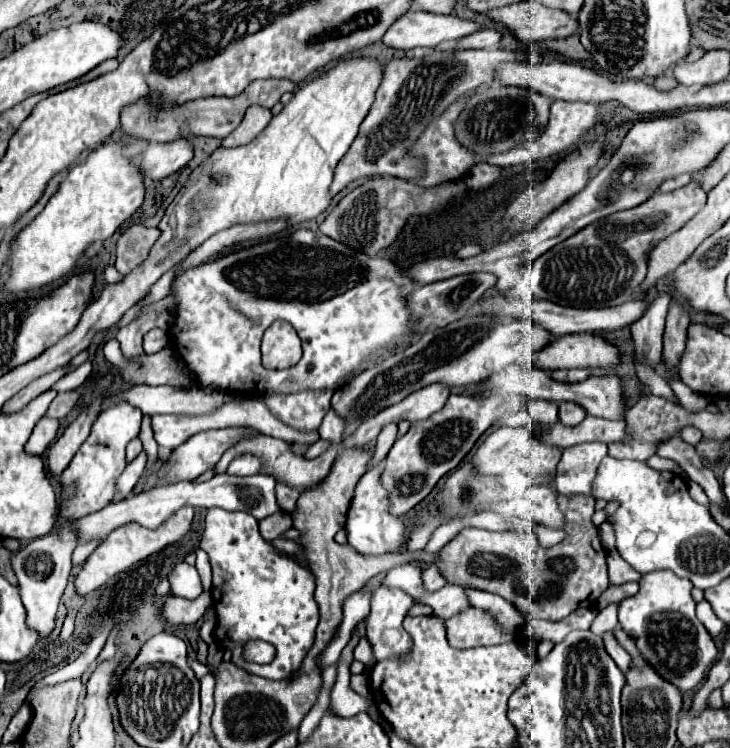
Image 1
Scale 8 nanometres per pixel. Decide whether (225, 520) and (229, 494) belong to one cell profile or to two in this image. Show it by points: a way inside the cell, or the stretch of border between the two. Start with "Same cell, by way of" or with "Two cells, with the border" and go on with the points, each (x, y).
Two cells, with the border (206, 511), (212, 507), (219, 507), (222, 509), (226, 509), (226, 511), (248, 512), (250, 513), (250, 515), (253, 515), (259, 522)

